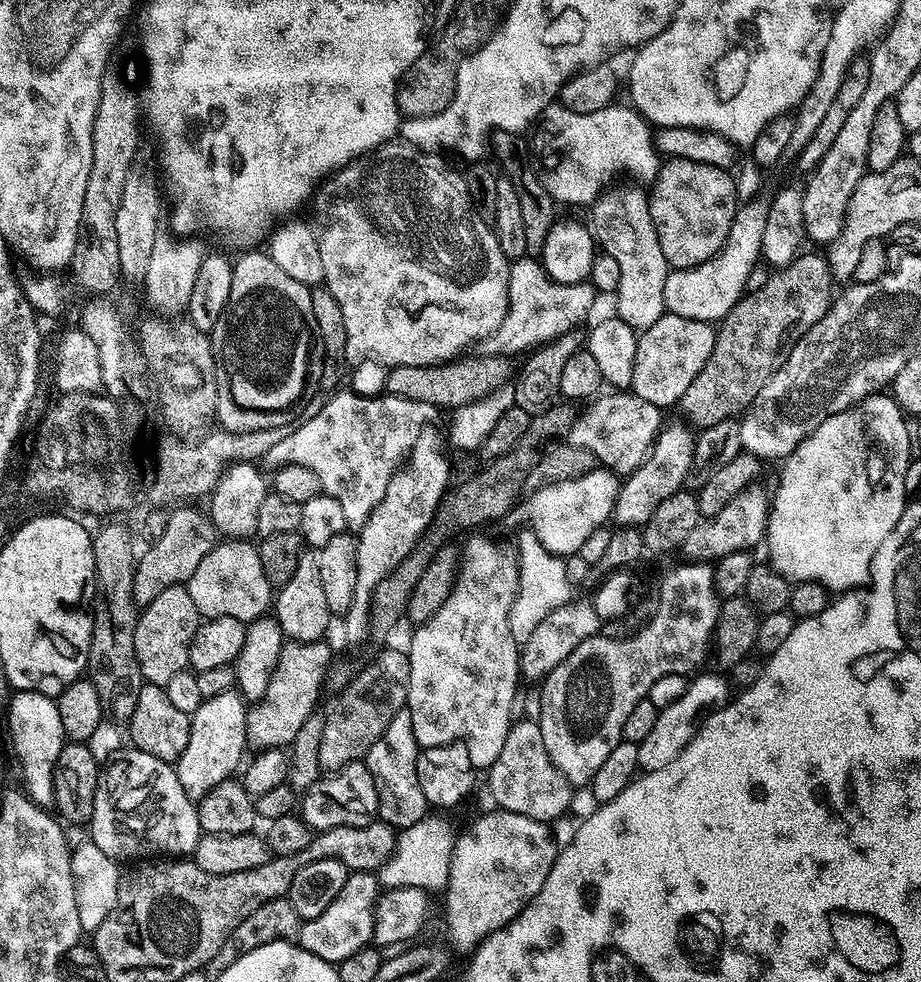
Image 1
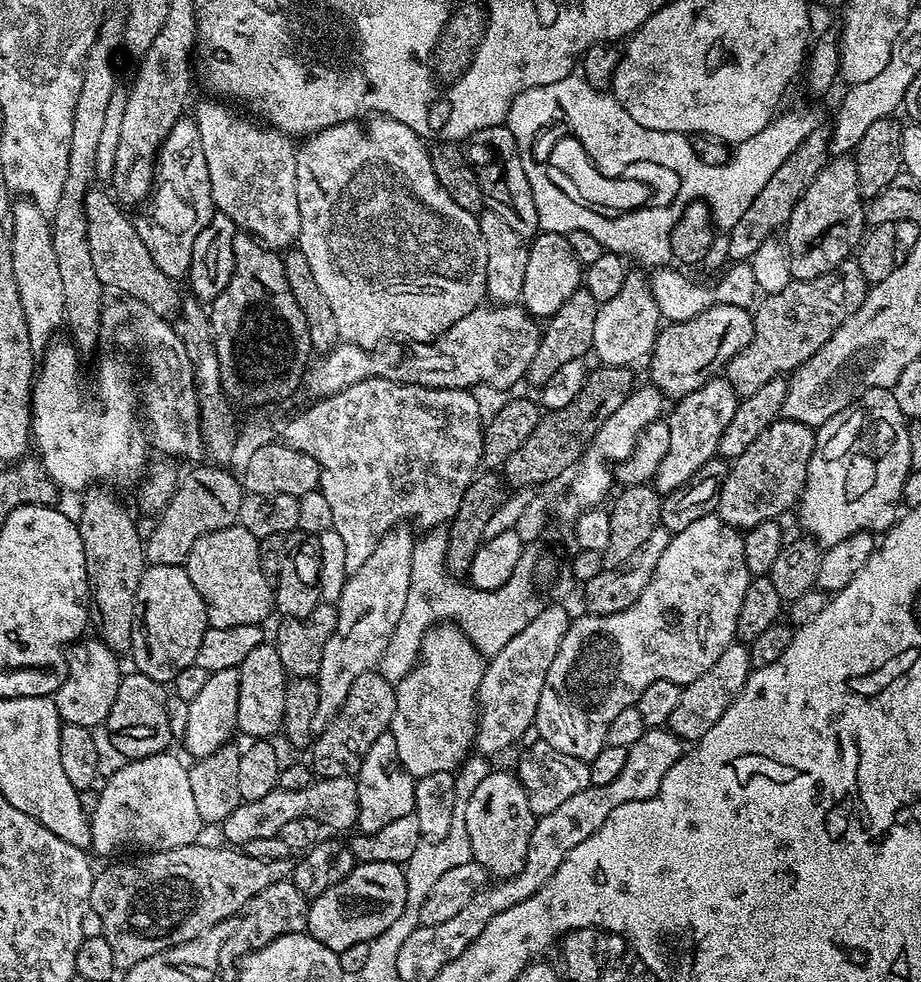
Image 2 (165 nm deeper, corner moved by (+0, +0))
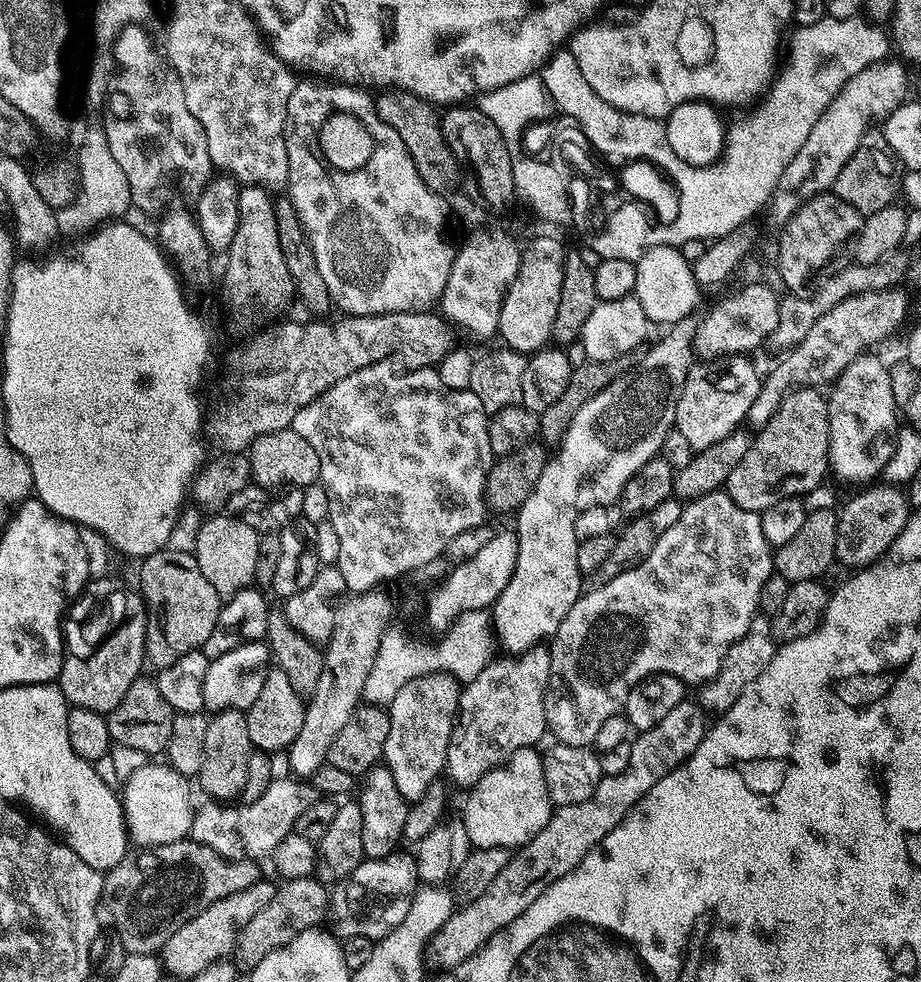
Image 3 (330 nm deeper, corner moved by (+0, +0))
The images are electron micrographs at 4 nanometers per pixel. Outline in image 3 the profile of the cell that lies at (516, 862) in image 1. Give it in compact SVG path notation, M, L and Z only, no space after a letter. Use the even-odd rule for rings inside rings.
M535 747L519 748L504 764L490 770L472 788L467 789L464 800L463 835L473 849L477 848L507 848L515 850L522 847L546 822L552 817L554 805L544 777L544 758Z

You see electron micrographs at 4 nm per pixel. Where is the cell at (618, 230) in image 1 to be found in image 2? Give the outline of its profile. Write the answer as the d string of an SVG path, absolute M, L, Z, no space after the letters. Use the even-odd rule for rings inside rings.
M636 270L629 271L626 282L622 282L622 291L598 310L592 352L601 365L632 366L635 360L643 361L651 353L661 327L662 317L655 304L649 277Z

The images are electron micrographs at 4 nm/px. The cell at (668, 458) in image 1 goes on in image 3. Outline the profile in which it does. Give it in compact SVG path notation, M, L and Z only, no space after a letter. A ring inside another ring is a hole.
M737 354L693 363L682 390L682 398L678 398L674 425L675 431L686 437L693 450L722 442L726 434L737 431L747 421L750 406L754 406L754 398L758 398L762 379L761 373L756 373L755 366L748 360L751 359L747 355Z

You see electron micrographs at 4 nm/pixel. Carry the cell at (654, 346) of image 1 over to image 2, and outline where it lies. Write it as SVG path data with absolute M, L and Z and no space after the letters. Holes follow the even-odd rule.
M712 305L688 321L665 323L647 357L648 376L666 398L679 398L698 390L717 375L716 367L727 365L750 342L754 332L753 313L748 308Z

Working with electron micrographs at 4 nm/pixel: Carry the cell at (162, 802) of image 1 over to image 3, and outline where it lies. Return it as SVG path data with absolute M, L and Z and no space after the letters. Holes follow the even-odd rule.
M149 762L146 766L142 766L142 770L130 774L130 778L122 784L122 803L124 820L128 824L128 839L140 848L153 848L170 842L178 842L185 839L192 830L194 803L192 804L192 792L188 789L189 781L182 774L178 774L178 770L174 770L171 764L156 763L160 762Z

